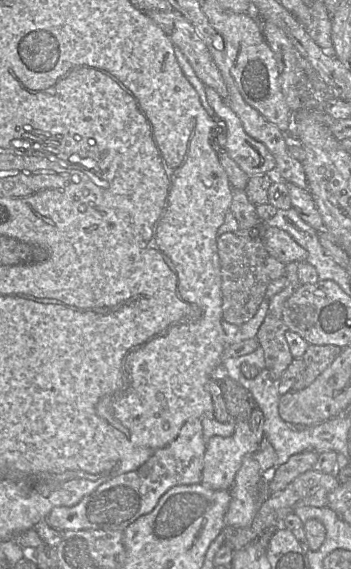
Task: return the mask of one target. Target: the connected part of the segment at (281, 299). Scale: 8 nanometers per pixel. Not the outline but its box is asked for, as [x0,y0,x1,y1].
[256,263,302,380]

